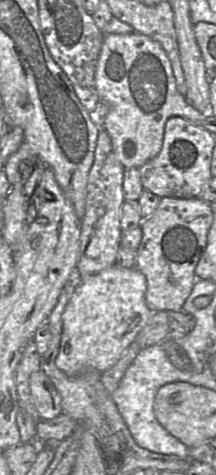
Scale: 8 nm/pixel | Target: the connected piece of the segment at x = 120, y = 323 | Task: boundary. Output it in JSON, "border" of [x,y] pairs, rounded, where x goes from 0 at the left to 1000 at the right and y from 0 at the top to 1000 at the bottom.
{"border":[[[523,558],[375,585],[287,661],[287,709],[259,771],[315,792],[398,781],[477,785],[523,773],[708,659],[676,640],[676,611],[676,583],[630,562]]]}

